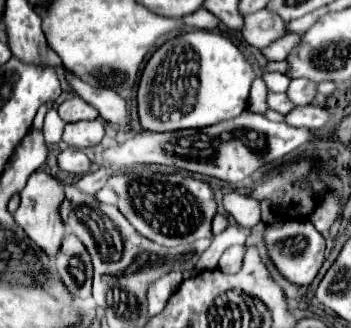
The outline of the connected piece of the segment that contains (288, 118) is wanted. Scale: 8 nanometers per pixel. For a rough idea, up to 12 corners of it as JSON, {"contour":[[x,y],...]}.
{"contour":[[316,105],[294,107],[284,123],[310,131],[330,121]]}

